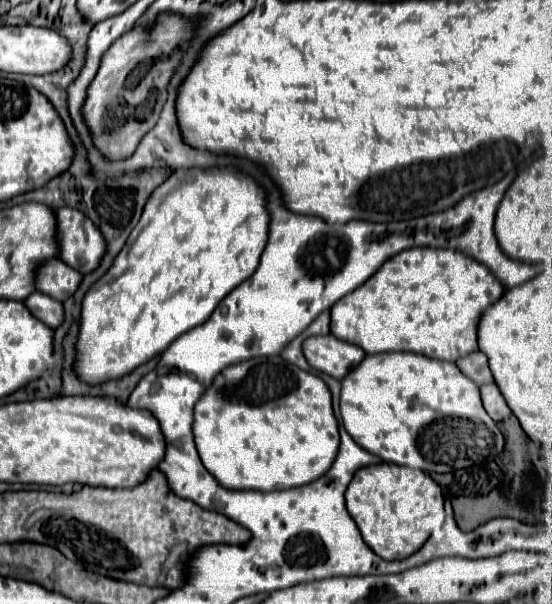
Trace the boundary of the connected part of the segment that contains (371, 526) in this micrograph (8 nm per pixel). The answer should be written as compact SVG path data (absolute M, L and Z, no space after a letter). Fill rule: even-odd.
M385 462L365 466L365 468L355 472L355 476L353 476L353 480L345 492L345 500L347 500L347 510L349 510L351 518L355 520L363 540L383 560L409 558L427 542L427 538L431 536L431 530L435 526L441 526L445 520L443 494L441 494L439 484L433 482L425 472L421 472L417 468L407 468L407 466L403 468L403 466L385 464Z

